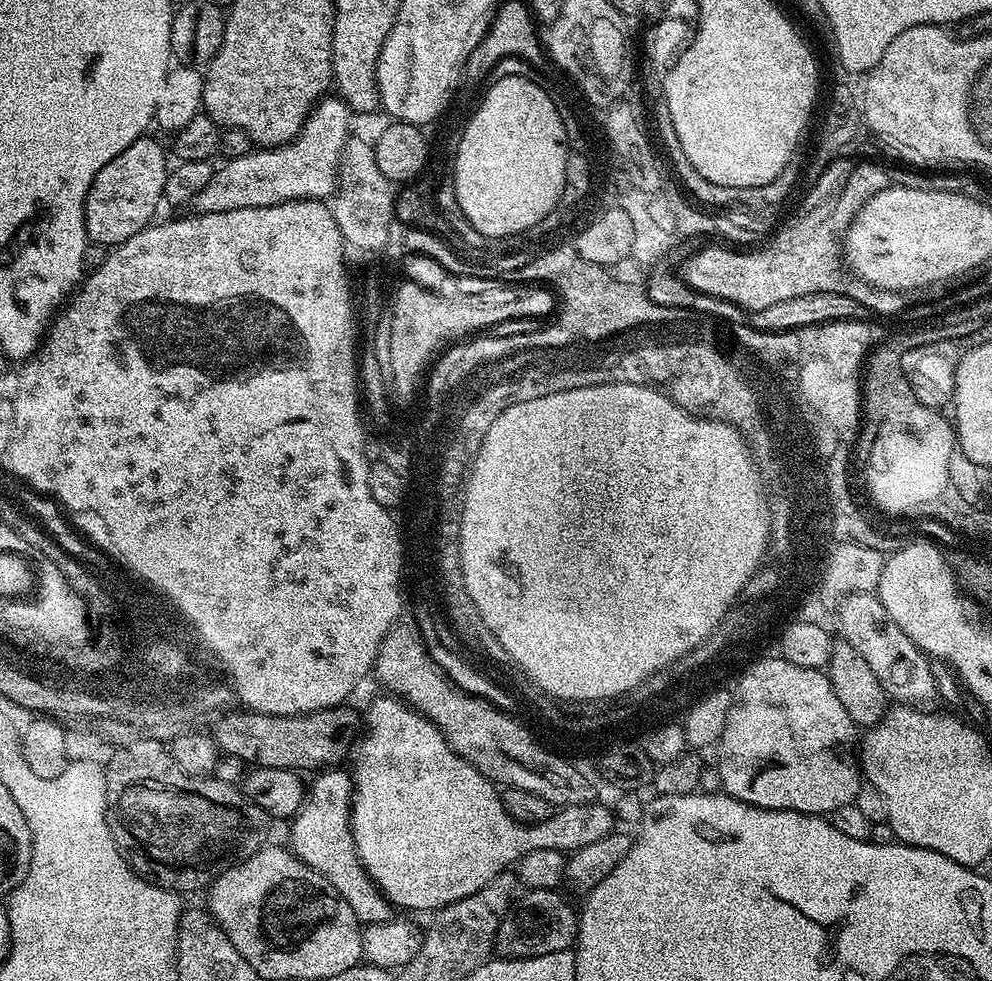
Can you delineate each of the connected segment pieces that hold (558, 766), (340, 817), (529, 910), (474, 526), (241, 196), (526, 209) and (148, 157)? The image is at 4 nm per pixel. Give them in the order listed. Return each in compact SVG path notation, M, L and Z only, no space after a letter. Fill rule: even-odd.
M397 626L380 643L374 680L376 676L377 682L384 687L381 689L399 696L414 711L432 720L448 740L448 745L493 783L507 780L570 806L586 804L593 799L592 781L579 767L569 767L568 759L563 756L535 750L525 725L511 720L507 711L500 711L490 703L482 704L480 697L464 692L431 660L424 641L413 636L403 626Z
M336 766L327 770L320 770L307 785L304 793L304 801L300 803L295 816L291 817L292 829L288 832L287 843L290 850L306 866L310 866L354 910L361 925L377 924L393 919L394 908L385 900L376 884L364 872L360 859L356 853L356 847L352 841L352 825L350 823L350 797L352 794L352 777L347 771L339 772Z
M536 888L525 891L525 896L521 900L519 897L500 919L495 951L510 960L569 951L576 942L578 912L568 905L567 898L561 892Z
M591 384L585 388L562 390L560 393L546 394L546 398L530 398L526 402L511 404L498 418L494 418L492 425L486 429L486 438L483 439L483 451L478 454L476 467L470 474L470 490L468 492L468 509L462 516L462 524L458 528L460 534L461 570L460 576L468 581L468 593L475 596L478 611L484 612L484 620L491 624L495 635L501 636L505 647L521 660L524 668L532 671L532 676L540 679L540 684L545 684L552 692L561 692L564 696L576 700L592 700L607 698L608 692L621 692L627 690L628 684L636 684L640 676L649 676L652 668L660 668L660 663L675 663L681 656L686 655L691 649L699 648L714 633L714 625L724 612L727 603L736 595L744 579L748 580L748 572L752 572L752 564L756 564L756 556L760 556L760 548L764 548L763 532L767 532L764 522L764 500L758 499L756 489L756 476L750 475L750 466L742 454L742 446L727 433L712 426L701 426L698 422L687 422L686 418L673 416L673 407L667 402L662 402L660 396L654 395L651 390L608 388L599 384Z
M332 94L321 99L306 118L295 140L225 159L225 164L213 171L210 182L193 198L191 211L196 214L218 214L226 210L274 206L291 200L327 201L336 190L336 167L342 146L348 141L348 127L352 119L352 109L339 95Z
M504 76L501 80L496 80L488 88L488 93L484 96L484 101L476 108L476 113L463 125L468 131L468 136L459 133L459 137L464 139L464 148L460 150L460 204L459 211L464 211L464 216L469 220L472 228L484 228L484 232L494 234L507 234L516 232L516 228L525 228L531 226L532 220L540 220L548 208L552 208L552 203L556 201L556 192L560 192L560 179L564 177L564 160L568 157L568 148L566 147L565 130L563 120L559 116L559 110L556 109L557 101L548 97L548 92L540 84L535 84L532 80L527 80L524 76Z
M145 134L134 142L130 142L130 146L126 146L126 150L122 150L122 154L110 158L110 162L106 162L106 166L102 166L102 170L98 170L98 174L86 194L86 206L84 207L86 234L93 245L121 244L134 238L134 234L138 234L153 223L152 215L155 214L156 207L164 200L164 187L170 171L170 163L168 164L168 156L164 153L163 146L158 141L151 140L150 137L151 135Z

